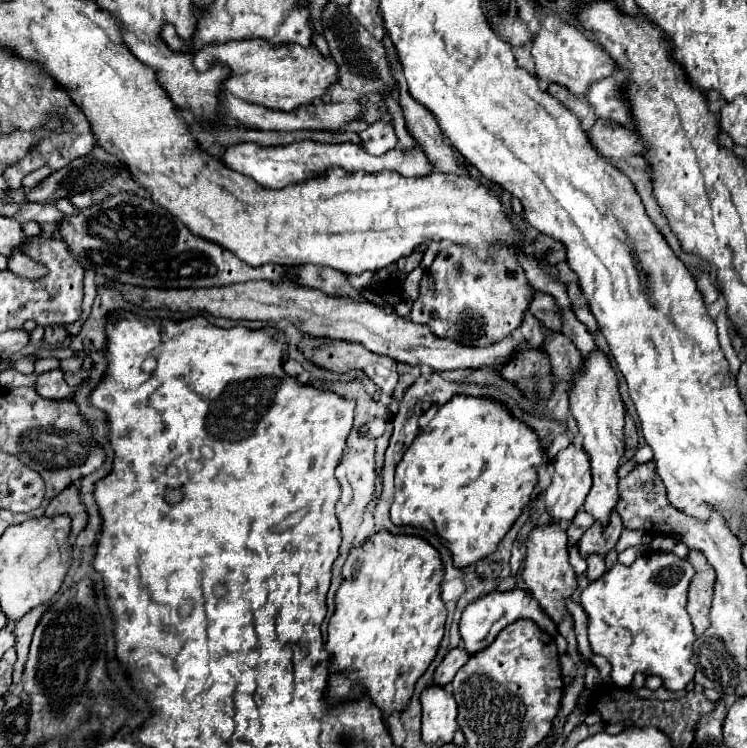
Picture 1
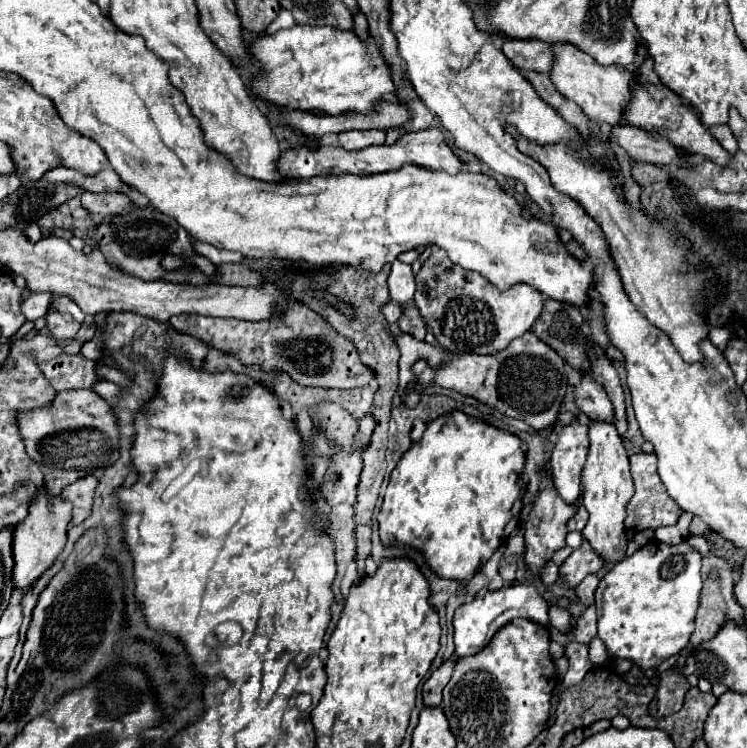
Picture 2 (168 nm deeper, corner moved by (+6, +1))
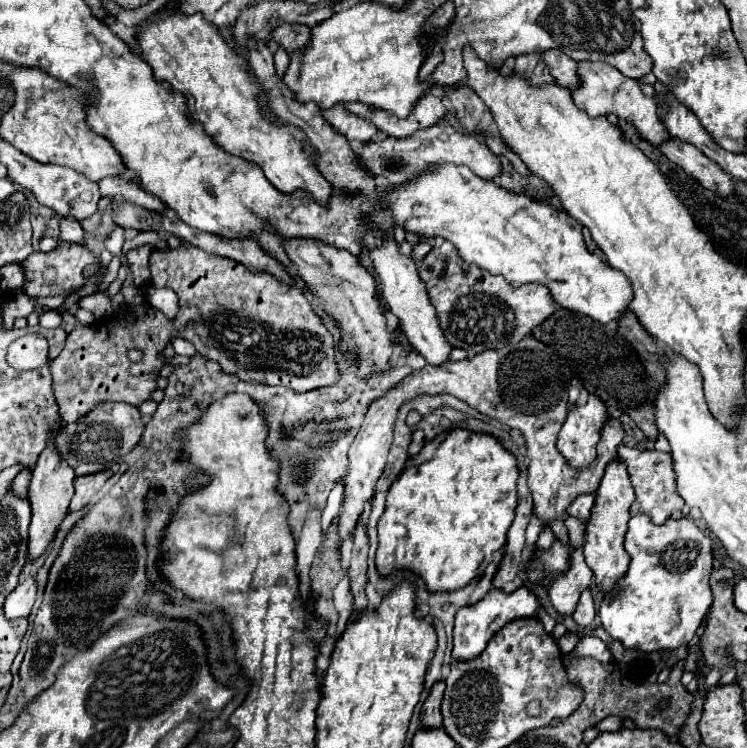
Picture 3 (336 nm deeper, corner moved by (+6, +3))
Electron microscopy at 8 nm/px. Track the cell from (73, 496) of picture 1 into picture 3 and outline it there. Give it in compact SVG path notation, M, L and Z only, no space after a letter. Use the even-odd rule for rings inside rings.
M105 469L105 471L99 471L99 473L93 473L93 475L81 475L81 477L75 477L75 495L71 499L71 505L69 509L71 511L81 511L85 509L93 497L103 489L103 485L107 483L107 479L113 475L111 469Z

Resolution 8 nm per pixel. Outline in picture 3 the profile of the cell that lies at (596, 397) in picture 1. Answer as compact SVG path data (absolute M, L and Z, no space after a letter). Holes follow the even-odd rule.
M611 461L605 469L605 475L601 479L601 485L595 493L595 507L591 509L591 519L587 521L587 533L585 533L585 561L591 567L595 575L597 589L607 595L615 583L625 575L629 567L629 555L623 547L623 539L627 533L627 521L629 521L629 507L635 501L635 491L627 475L627 467L623 461Z

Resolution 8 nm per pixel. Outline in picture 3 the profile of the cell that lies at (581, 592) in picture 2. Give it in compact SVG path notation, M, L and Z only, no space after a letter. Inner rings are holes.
M585 589L581 593L581 599L579 599L579 605L573 613L573 619L579 627L589 627L595 619L595 605L593 605L593 597L591 597L591 591Z

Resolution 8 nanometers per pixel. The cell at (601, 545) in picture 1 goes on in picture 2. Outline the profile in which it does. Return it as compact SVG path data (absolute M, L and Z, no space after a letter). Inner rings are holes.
M583 541L579 549L575 549L567 559L565 565L561 567L563 573L563 581L569 587L577 587L585 575L589 573L597 573L603 567L603 557L599 553L593 553L593 547L589 545L589 541Z

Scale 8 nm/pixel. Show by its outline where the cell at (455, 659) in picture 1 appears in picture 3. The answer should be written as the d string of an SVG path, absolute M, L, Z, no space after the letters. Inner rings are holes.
M439 681L433 685L427 701L423 703L421 709L421 727L425 729L437 729L443 727L443 719L441 719L441 699L443 699L443 691L445 691L445 683Z

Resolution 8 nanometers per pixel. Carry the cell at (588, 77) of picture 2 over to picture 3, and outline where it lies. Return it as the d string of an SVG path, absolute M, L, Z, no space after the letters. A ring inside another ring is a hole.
M581 61L579 77L581 77L581 87L573 91L573 99L575 99L575 105L581 107L583 111L587 111L591 117L615 113L619 119L629 121L639 131L639 135L643 139L647 139L651 145L661 145L671 139L667 127L661 123L659 107L657 107L655 99L645 97L635 79L621 75L613 65L601 63L601 61Z

